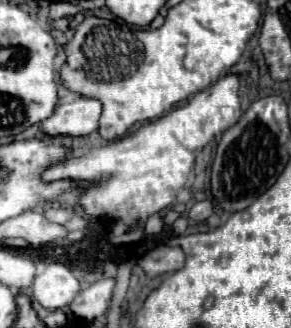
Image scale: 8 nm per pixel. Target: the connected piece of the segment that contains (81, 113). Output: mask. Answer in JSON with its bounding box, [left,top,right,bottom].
[39,73,101,136]

